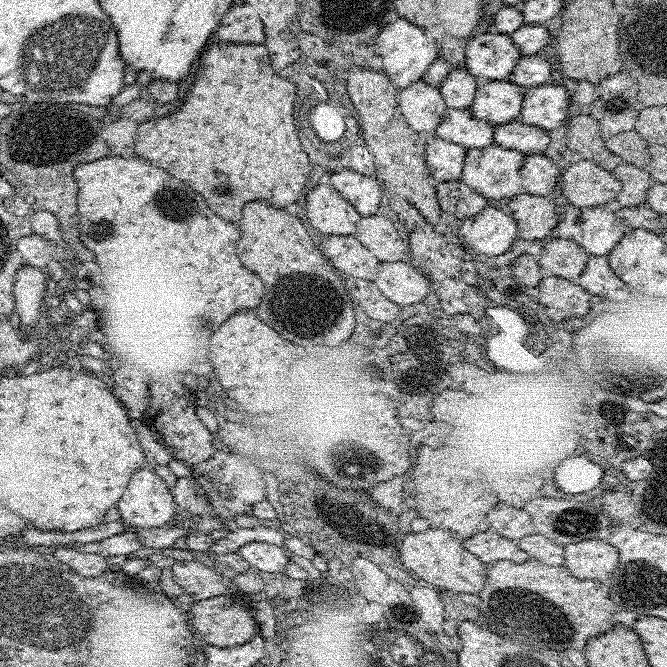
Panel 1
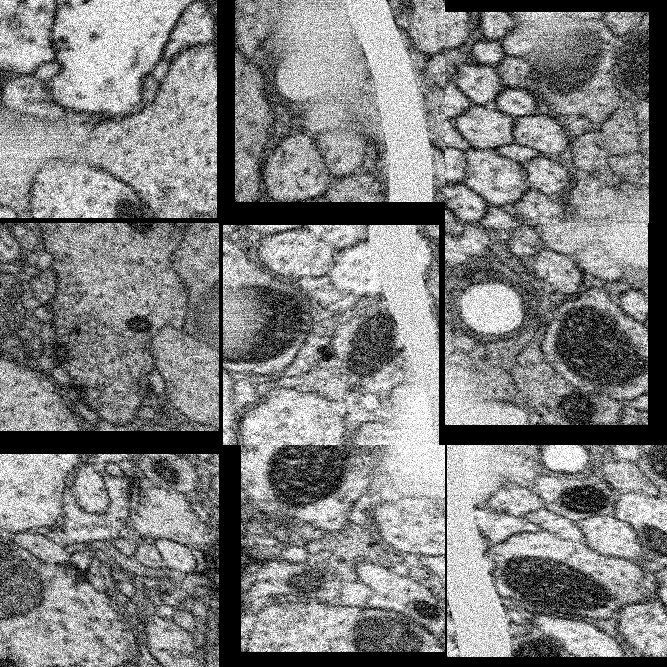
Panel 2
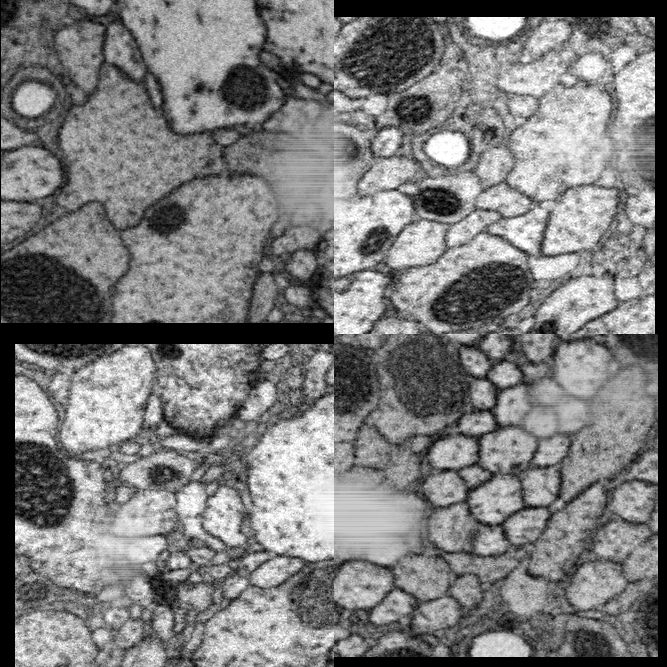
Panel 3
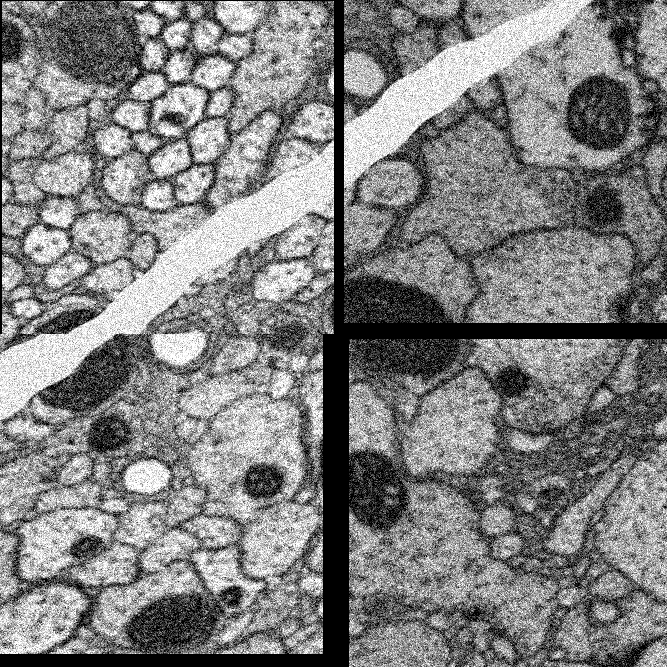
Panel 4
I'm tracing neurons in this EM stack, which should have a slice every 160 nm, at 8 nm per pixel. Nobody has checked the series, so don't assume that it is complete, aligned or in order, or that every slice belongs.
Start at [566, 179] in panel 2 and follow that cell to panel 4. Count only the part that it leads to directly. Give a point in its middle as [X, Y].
[110, 142]

